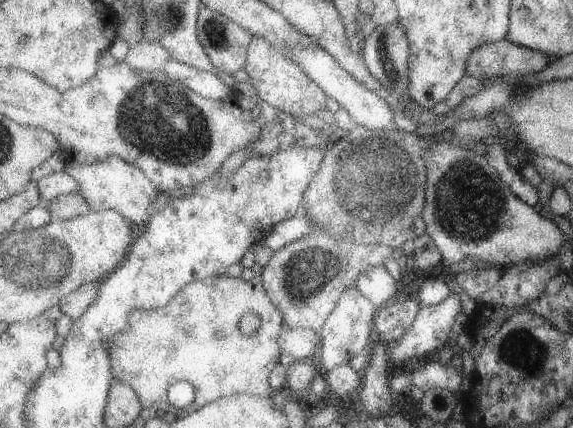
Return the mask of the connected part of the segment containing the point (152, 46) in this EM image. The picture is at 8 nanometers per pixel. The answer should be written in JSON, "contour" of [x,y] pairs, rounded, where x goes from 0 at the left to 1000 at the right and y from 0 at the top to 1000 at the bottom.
{"contour":[[[251,91],[223,112],[216,145],[244,164],[276,164],[298,136],[298,121],[276,96]]]}

